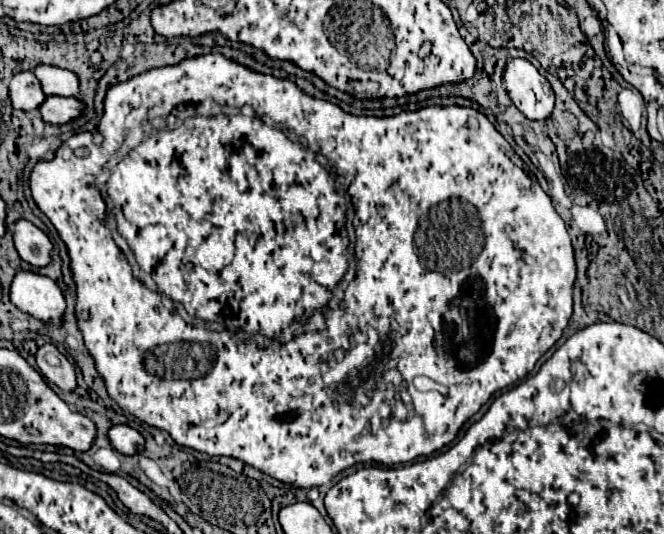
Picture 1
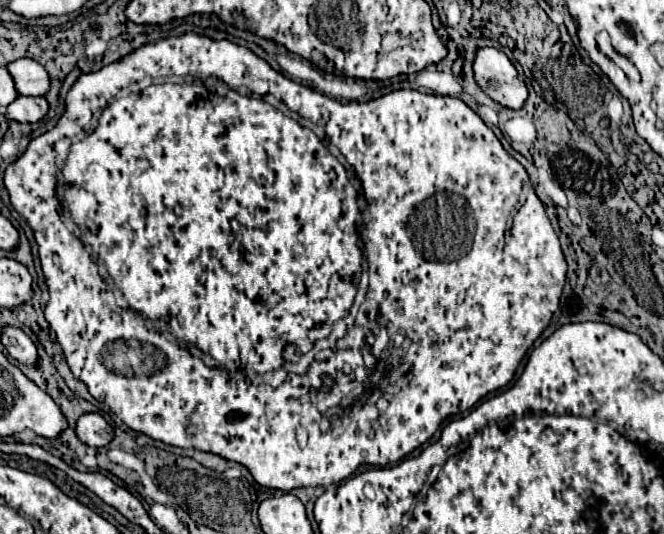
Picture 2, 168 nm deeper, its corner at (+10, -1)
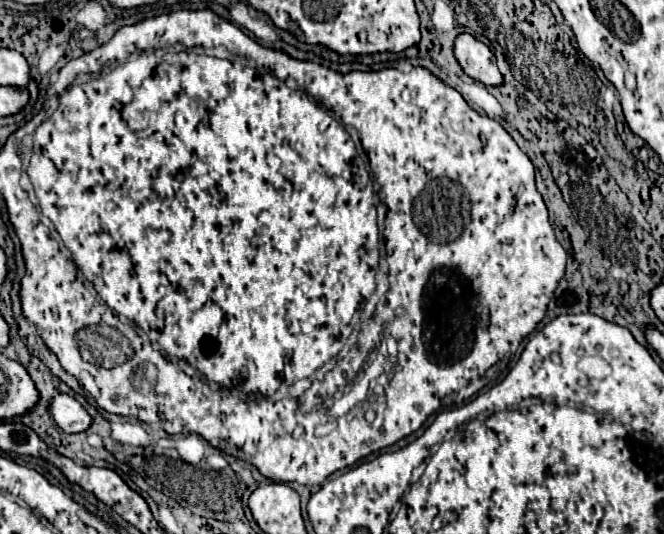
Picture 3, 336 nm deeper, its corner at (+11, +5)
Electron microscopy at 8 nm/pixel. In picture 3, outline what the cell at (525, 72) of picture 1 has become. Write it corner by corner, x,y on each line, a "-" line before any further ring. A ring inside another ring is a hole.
458,34
454,40
454,56
470,78
474,78
486,86
502,84
502,74
496,68
494,54
490,52
490,48
486,44
482,44
474,36

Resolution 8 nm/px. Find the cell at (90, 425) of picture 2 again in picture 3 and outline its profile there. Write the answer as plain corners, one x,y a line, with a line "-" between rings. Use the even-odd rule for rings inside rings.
68,394
54,396
52,402
50,402
48,412
64,432
72,432
72,434
86,432
88,426
92,424
90,414
80,406
78,400
74,400

